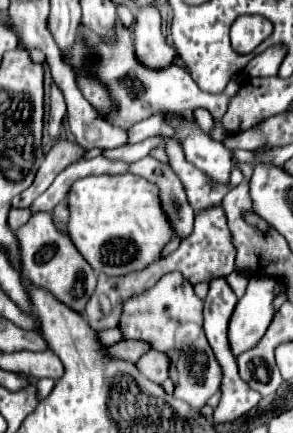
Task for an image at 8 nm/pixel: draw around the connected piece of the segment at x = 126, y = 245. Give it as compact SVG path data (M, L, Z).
M119 174L119 176L91 176L77 180L69 192L69 222L67 232L73 238L77 250L83 258L93 266L93 270L107 276L125 276L137 270L145 270L153 262L157 262L163 254L163 248L173 240L175 230L165 214L159 198L157 186L153 182L135 176L135 174Z

